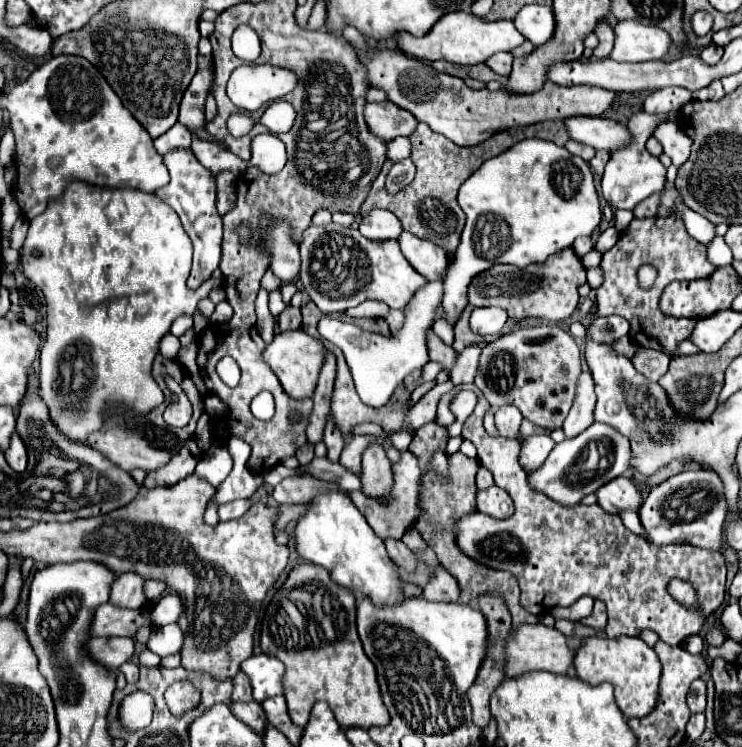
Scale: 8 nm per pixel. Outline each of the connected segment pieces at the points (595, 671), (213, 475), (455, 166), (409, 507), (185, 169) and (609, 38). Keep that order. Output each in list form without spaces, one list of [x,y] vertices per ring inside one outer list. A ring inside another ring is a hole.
[[[620,635],[616,639],[602,639],[602,637],[586,637],[574,655],[574,667],[578,677],[588,683],[602,683],[608,681],[614,685],[614,697],[620,711],[630,717],[644,717],[656,705],[658,697],[658,681],[660,681],[660,659],[654,655],[640,637],[626,637]]]
[[[216,441],[200,459],[196,467],[196,475],[218,487],[228,473],[232,471],[232,457],[228,453],[228,447],[224,441]]]
[[[542,121],[536,125],[526,125],[526,127],[514,127],[510,131],[502,131],[492,135],[488,141],[476,145],[476,147],[458,147],[452,141],[448,141],[444,135],[434,133],[426,123],[418,123],[416,131],[410,135],[410,143],[412,143],[412,161],[416,165],[416,177],[410,185],[406,185],[404,189],[400,189],[398,193],[390,193],[384,185],[386,181],[386,171],[382,171],[382,175],[378,175],[378,179],[372,183],[372,189],[366,197],[366,201],[360,207],[360,213],[368,213],[374,207],[380,209],[388,209],[392,211],[402,227],[422,239],[430,239],[436,245],[440,245],[442,249],[446,249],[448,253],[454,253],[458,243],[460,243],[460,233],[464,227],[464,211],[460,209],[456,195],[458,195],[458,187],[490,157],[500,155],[502,151],[510,149],[516,141],[520,141],[520,137],[526,139],[530,137],[538,137],[538,139],[546,139],[546,141],[554,141],[556,145],[564,145],[570,137],[566,133],[566,127],[562,121]]]
[[[402,451],[402,457],[398,463],[392,463],[392,473],[394,473],[394,485],[390,489],[390,493],[386,497],[382,497],[380,501],[376,499],[368,499],[362,491],[354,491],[352,493],[352,501],[356,503],[356,507],[360,509],[360,513],[366,517],[368,525],[374,529],[374,533],[378,537],[396,537],[400,539],[402,533],[406,531],[408,525],[412,525],[418,515],[420,515],[420,507],[418,507],[418,495],[420,495],[420,483],[422,483],[422,471],[420,471],[420,463],[416,459],[414,453],[410,451]],[[366,499],[370,505],[366,505]]]
[[[186,149],[170,151],[164,157],[164,165],[170,171],[170,183],[164,185],[160,191],[156,191],[156,195],[176,211],[176,215],[182,221],[182,227],[184,227],[186,235],[192,239],[194,261],[192,261],[190,277],[188,277],[188,287],[196,289],[206,279],[210,279],[212,271],[218,269],[218,265],[220,265],[222,217],[220,217],[220,213],[216,209],[216,183],[214,183],[210,171],[206,171],[198,163],[198,159],[194,157],[192,151],[186,151]]]
[[[600,21],[594,29],[596,37],[598,37],[598,45],[594,49],[594,57],[598,59],[606,59],[608,51],[612,51],[612,43],[614,43],[614,33],[612,27],[608,25],[608,21]]]

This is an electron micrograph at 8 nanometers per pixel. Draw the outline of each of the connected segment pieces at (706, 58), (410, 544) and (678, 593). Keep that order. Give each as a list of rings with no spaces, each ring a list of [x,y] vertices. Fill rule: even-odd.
[[[710,43],[710,45],[700,53],[700,59],[702,59],[704,63],[708,63],[708,65],[718,63],[718,61],[722,59],[722,47],[718,47],[718,45]]]
[[[412,527],[408,533],[404,533],[402,541],[404,541],[404,545],[406,545],[408,549],[414,549],[414,551],[418,551],[418,549],[424,549],[424,547],[426,547],[424,539],[420,537],[420,533],[418,533],[414,527]]]
[[[678,577],[670,579],[670,583],[668,583],[668,593],[670,593],[680,605],[684,605],[684,607],[696,609],[696,605],[698,605],[698,595],[696,595],[694,585],[688,583],[688,581],[684,581],[684,579],[678,579]]]

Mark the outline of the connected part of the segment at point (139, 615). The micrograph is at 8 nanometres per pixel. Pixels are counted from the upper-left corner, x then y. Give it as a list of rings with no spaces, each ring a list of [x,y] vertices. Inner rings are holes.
[[[104,603],[96,609],[90,635],[92,637],[134,637],[136,629],[140,625],[150,623],[150,611],[148,609],[118,609],[110,603]]]

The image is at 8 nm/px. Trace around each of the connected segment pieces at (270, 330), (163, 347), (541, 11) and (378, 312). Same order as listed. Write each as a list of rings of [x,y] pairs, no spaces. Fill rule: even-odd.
[[[262,291],[258,293],[258,299],[256,299],[256,315],[258,315],[258,331],[260,331],[260,337],[270,343],[272,337],[274,337],[274,315],[270,313],[268,309],[268,291]]]
[[[166,333],[166,335],[162,337],[162,341],[160,341],[160,353],[162,353],[166,359],[176,359],[178,351],[180,351],[180,341],[178,341],[178,337],[174,337],[172,333]]]
[[[528,5],[522,7],[514,17],[516,29],[534,45],[546,43],[554,33],[554,15],[552,7],[546,5]]]
[[[368,300],[360,305],[345,310],[345,314],[350,317],[369,317],[369,318],[384,318],[388,313],[389,307],[382,302]]]

